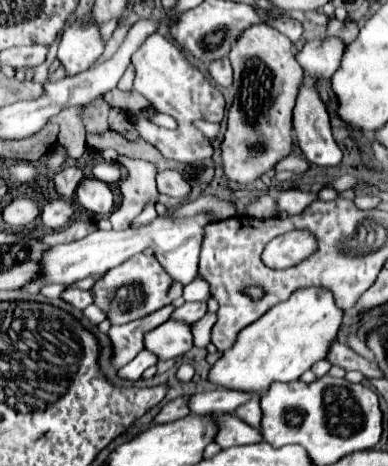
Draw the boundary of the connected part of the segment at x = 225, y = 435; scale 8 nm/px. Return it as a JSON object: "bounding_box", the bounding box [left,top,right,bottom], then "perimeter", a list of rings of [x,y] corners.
{"bounding_box":[214,414,262,448],"perimeter":[[[216,414],[214,422],[218,426],[216,432],[216,444],[220,448],[230,448],[230,446],[240,446],[240,444],[258,444],[262,442],[262,434],[258,428],[248,426],[234,414]]]}

